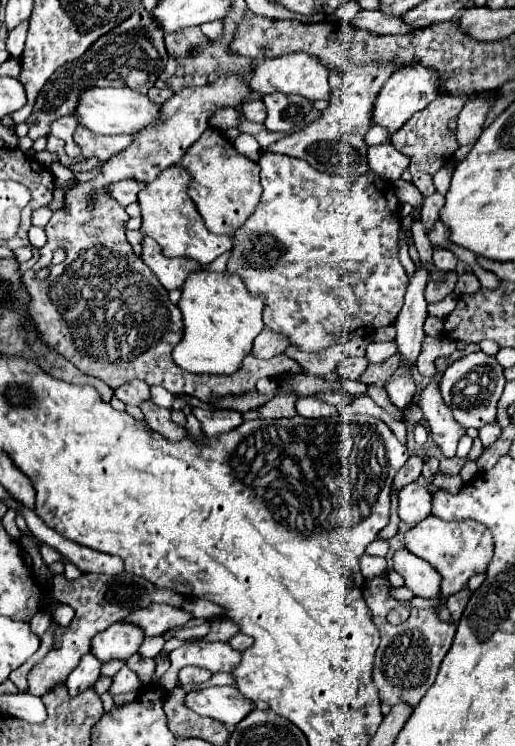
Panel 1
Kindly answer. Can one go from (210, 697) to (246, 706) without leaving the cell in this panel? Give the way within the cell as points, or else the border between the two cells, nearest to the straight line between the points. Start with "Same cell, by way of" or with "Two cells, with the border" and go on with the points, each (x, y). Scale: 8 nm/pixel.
Same cell, by way of (228, 711)

